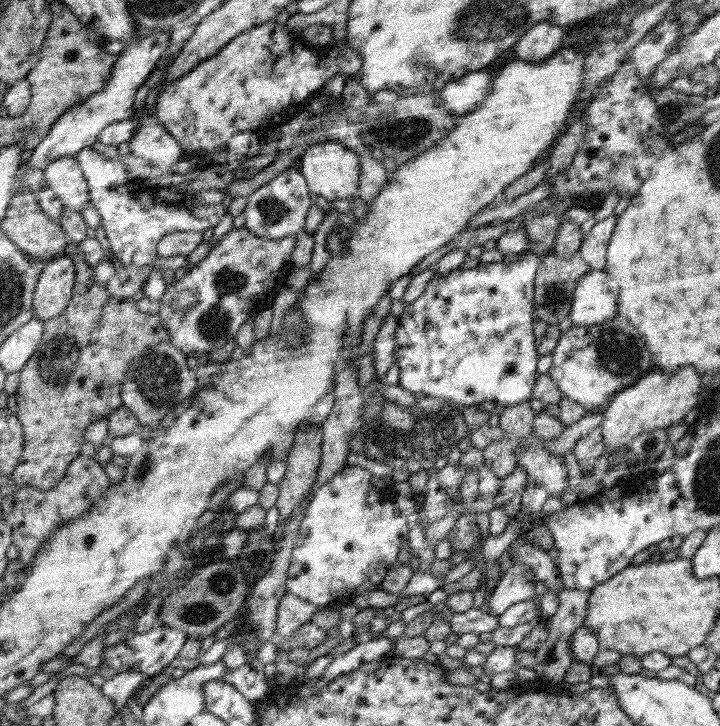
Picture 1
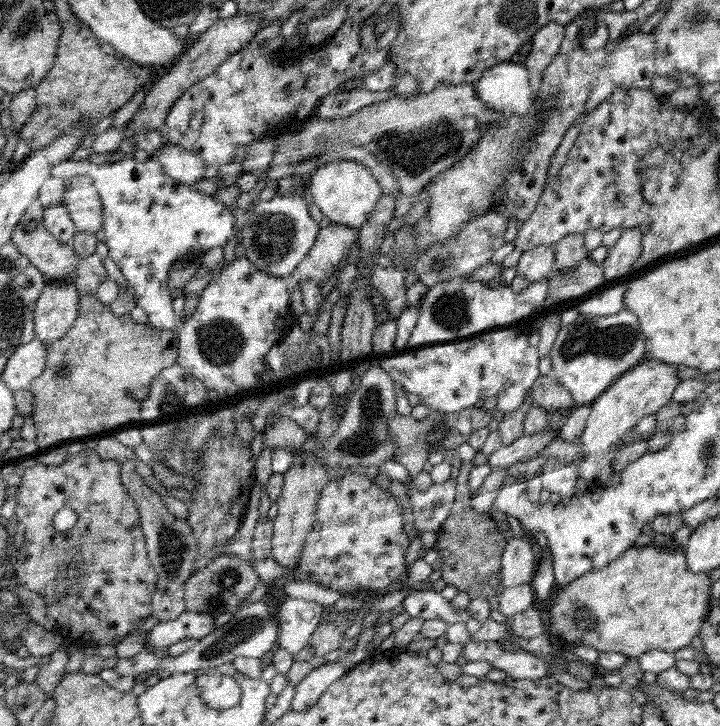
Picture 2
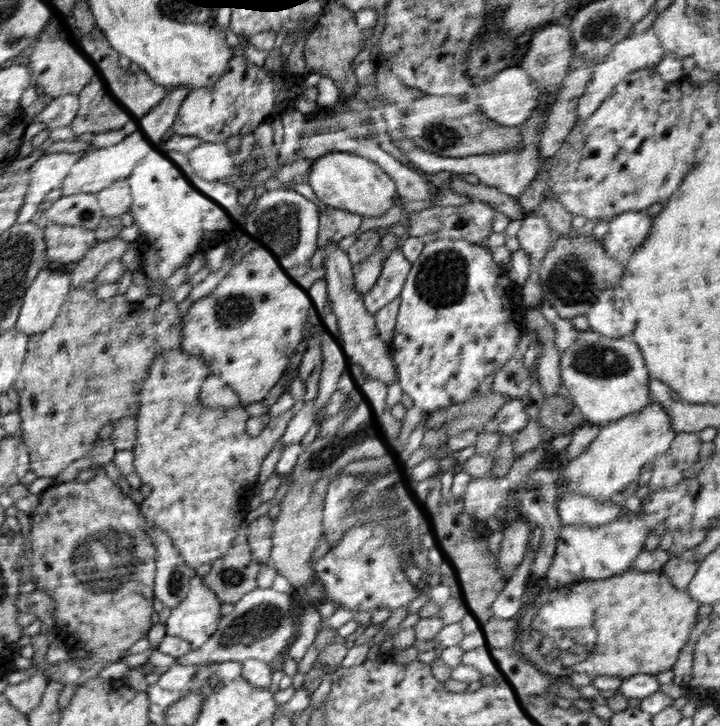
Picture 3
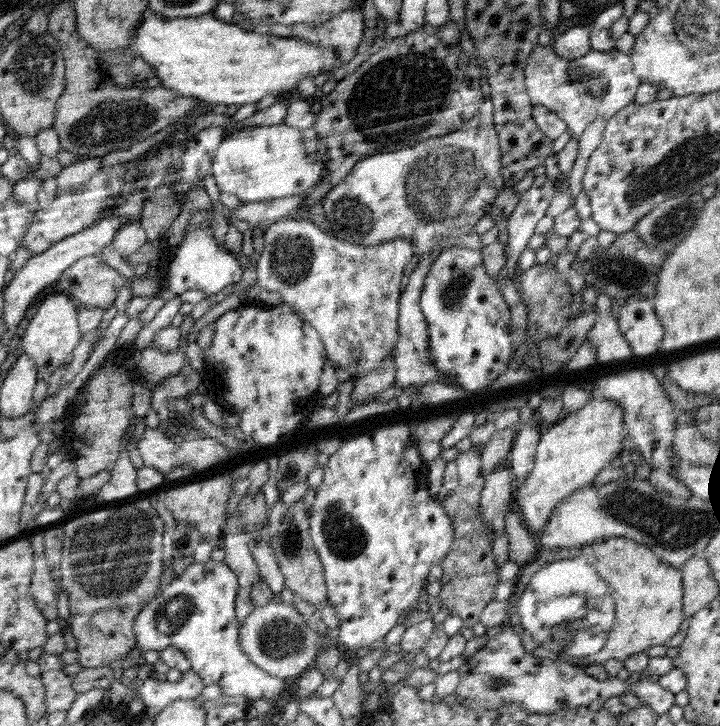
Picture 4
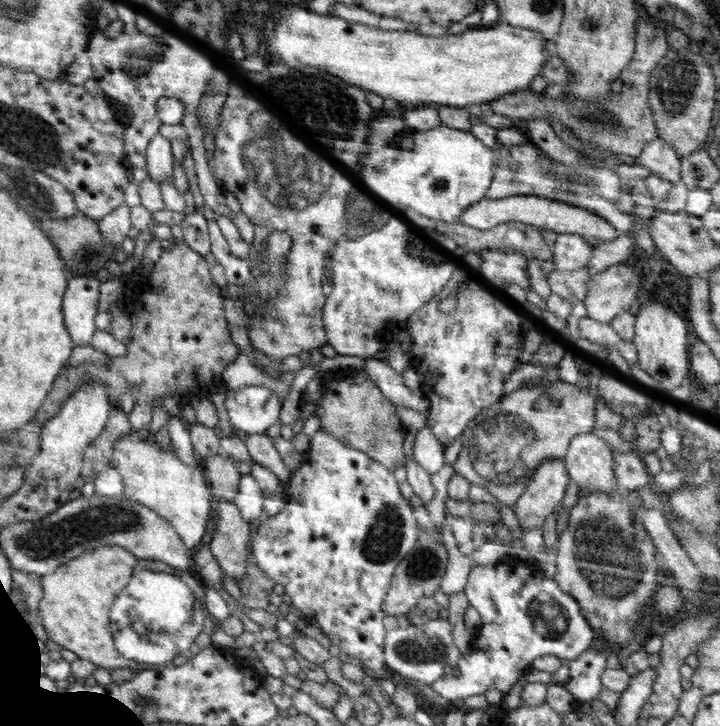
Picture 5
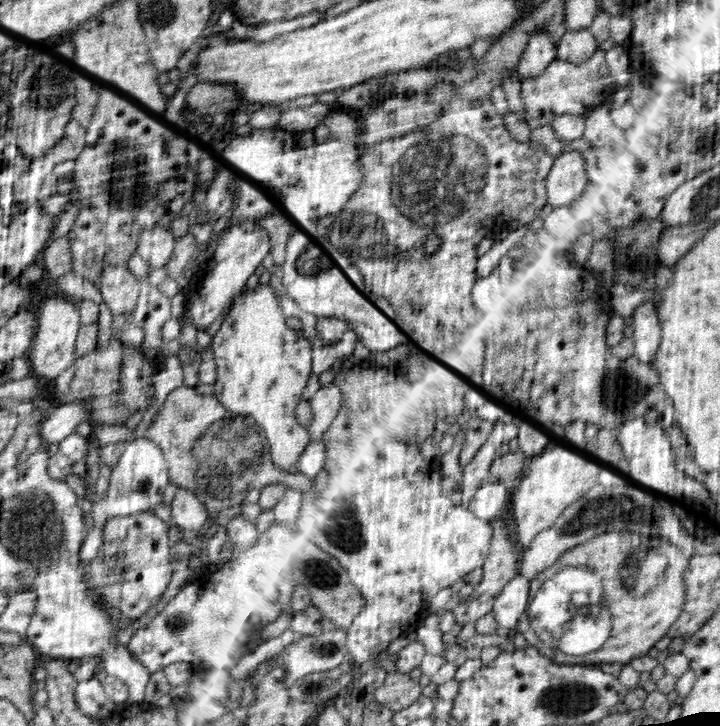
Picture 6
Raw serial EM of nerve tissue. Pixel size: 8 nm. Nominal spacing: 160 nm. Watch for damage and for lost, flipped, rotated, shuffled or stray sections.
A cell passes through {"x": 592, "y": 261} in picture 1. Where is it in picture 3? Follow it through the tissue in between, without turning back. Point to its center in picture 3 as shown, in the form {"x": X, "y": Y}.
{"x": 626, "y": 234}

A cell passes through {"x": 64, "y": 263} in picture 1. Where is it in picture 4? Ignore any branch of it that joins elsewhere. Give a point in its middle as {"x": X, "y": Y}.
{"x": 51, "y": 338}

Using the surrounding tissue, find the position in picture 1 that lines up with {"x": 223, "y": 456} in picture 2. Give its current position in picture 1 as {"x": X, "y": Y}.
{"x": 223, "y": 466}

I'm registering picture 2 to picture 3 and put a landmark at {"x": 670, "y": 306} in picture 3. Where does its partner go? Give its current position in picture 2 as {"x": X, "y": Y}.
{"x": 671, "y": 281}

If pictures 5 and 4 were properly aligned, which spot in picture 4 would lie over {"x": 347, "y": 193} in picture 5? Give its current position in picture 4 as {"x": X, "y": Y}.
{"x": 384, "y": 216}

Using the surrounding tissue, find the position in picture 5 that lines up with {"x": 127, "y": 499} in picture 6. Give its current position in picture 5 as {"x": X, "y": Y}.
{"x": 601, "y": 490}

